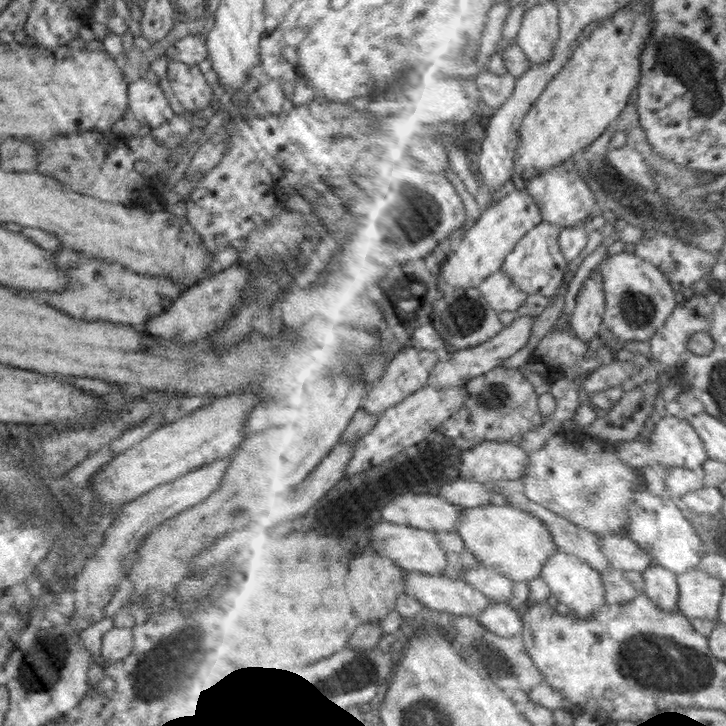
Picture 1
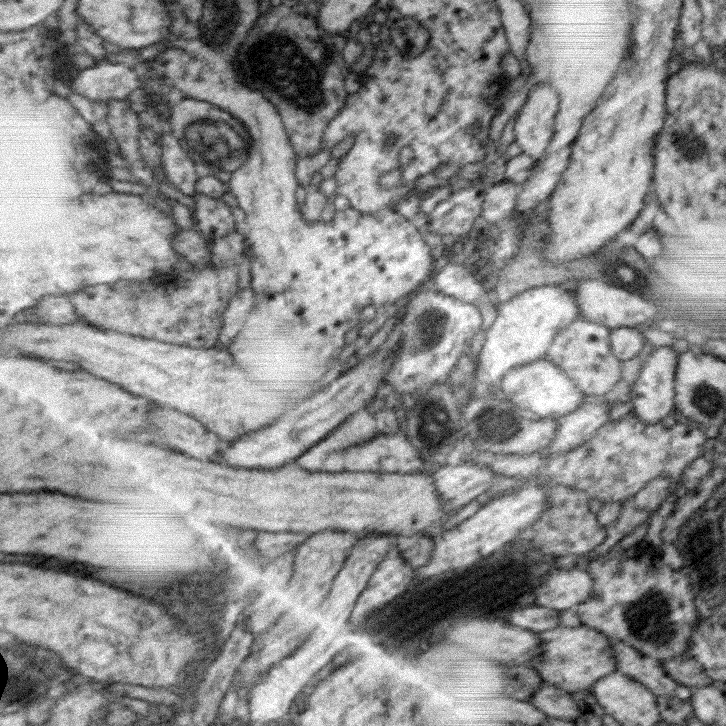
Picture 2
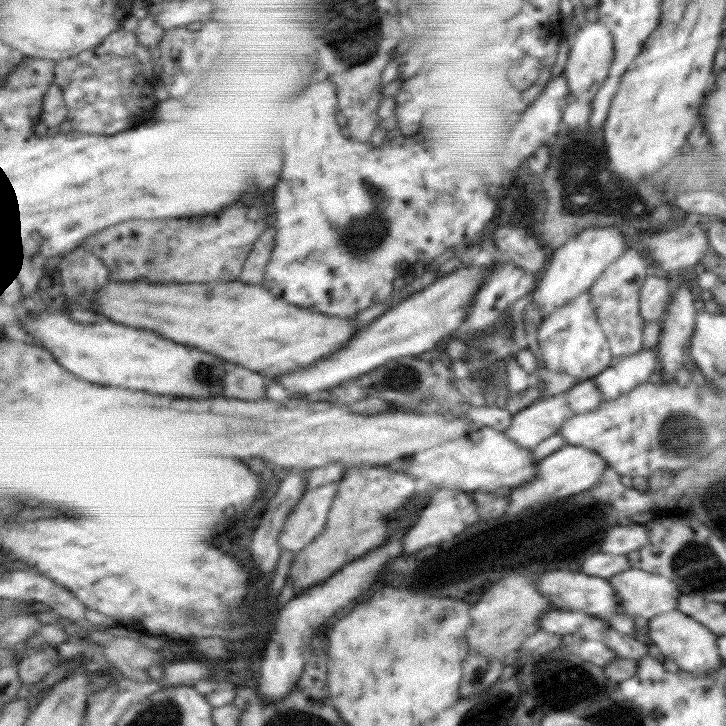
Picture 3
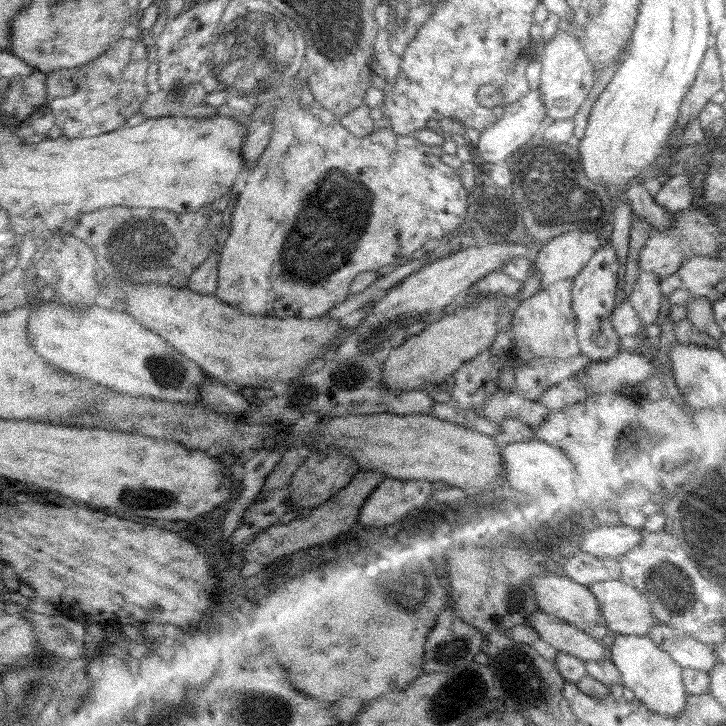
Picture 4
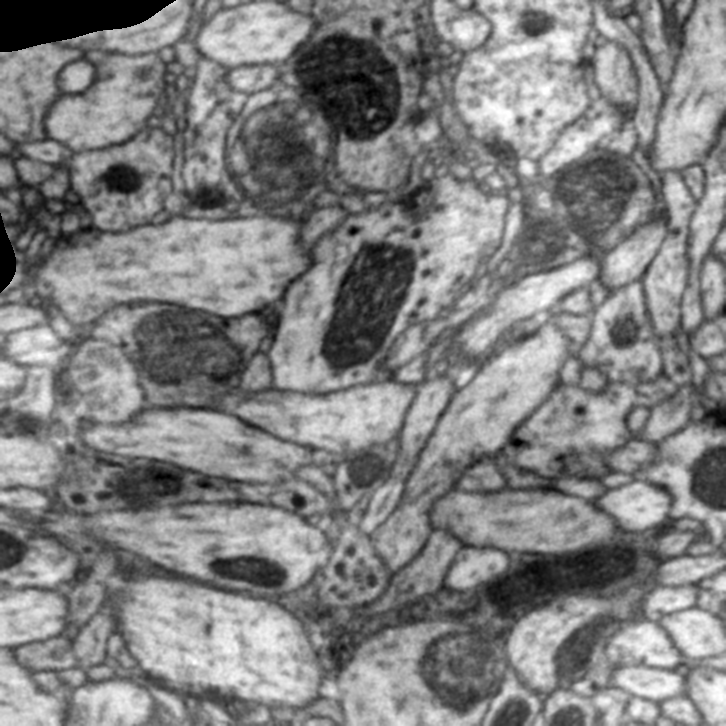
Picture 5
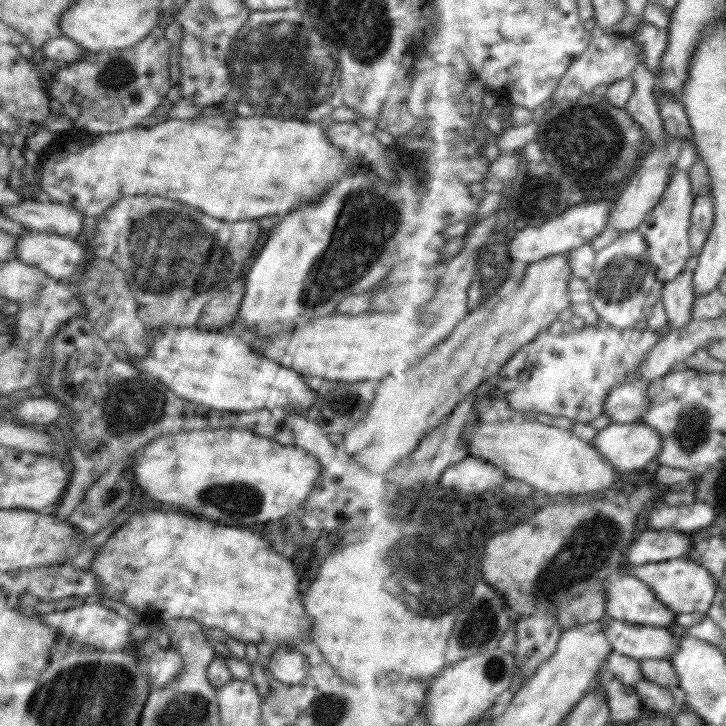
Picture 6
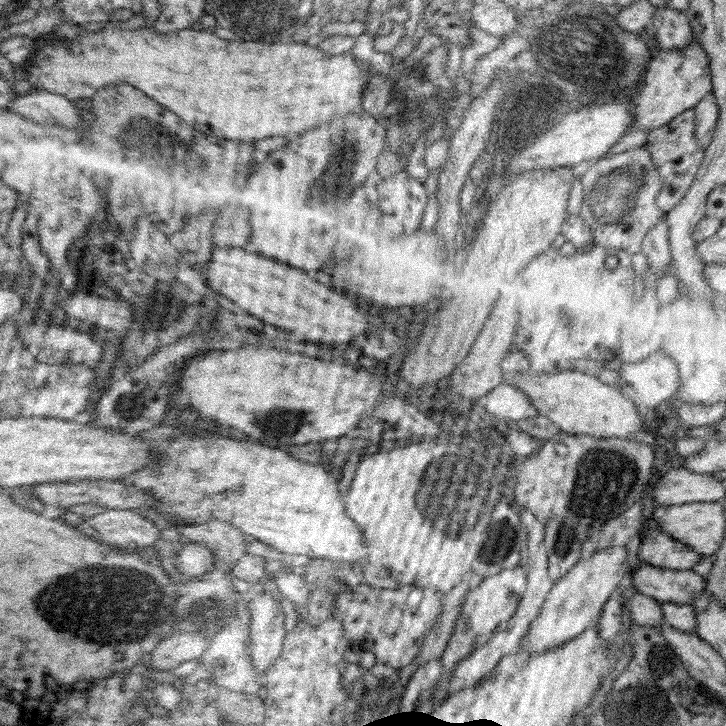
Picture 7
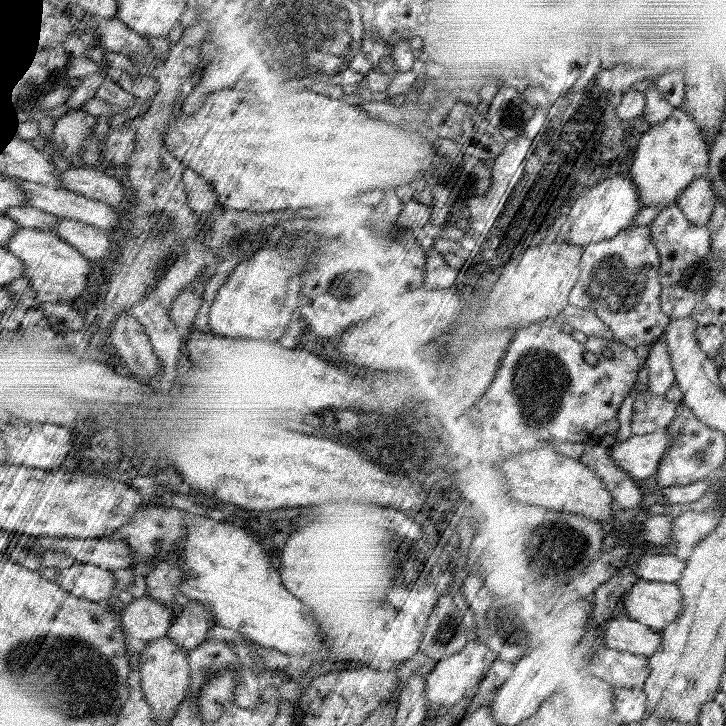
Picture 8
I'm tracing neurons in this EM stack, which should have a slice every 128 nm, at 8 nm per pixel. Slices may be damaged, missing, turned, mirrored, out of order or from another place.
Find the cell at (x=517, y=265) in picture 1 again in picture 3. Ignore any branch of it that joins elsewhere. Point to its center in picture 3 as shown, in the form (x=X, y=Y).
(x=615, y=296)

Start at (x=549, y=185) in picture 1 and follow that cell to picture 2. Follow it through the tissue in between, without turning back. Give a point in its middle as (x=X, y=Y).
(x=615, y=308)

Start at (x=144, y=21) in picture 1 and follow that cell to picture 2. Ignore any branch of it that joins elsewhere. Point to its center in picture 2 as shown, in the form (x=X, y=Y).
(x=182, y=171)

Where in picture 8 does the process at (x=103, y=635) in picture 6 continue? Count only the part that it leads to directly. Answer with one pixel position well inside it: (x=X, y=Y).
(x=96, y=584)

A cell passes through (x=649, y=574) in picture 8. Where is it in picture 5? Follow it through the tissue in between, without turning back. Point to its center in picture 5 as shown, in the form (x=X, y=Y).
(x=660, y=602)

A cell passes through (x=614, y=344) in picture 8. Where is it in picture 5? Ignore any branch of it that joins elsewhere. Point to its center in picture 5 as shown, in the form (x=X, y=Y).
(x=570, y=437)

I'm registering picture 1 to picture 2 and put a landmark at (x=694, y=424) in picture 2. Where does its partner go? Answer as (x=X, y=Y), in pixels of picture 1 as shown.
(x=628, y=332)

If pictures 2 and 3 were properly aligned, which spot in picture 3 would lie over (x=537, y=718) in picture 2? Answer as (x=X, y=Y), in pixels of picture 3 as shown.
(x=588, y=657)

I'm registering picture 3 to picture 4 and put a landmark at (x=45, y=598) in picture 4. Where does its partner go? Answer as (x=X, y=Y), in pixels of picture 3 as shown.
(x=114, y=616)

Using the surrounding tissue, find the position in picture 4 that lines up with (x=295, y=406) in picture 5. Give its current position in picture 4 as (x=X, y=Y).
(x=229, y=331)

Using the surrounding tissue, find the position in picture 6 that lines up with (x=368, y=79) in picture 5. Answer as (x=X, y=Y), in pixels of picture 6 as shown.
(x=365, y=15)

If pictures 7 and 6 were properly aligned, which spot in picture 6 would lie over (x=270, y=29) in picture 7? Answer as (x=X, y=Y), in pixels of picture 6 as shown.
(x=299, y=104)

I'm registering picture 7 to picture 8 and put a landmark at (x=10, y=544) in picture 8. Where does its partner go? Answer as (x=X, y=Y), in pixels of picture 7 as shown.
(x=51, y=494)

